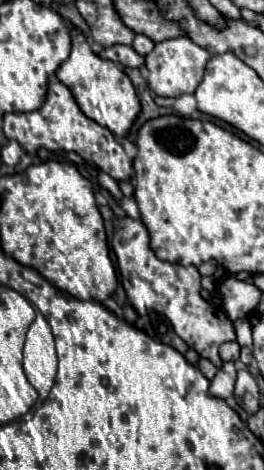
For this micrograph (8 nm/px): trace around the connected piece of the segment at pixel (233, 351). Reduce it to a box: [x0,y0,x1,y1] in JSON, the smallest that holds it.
[219,341,239,361]

